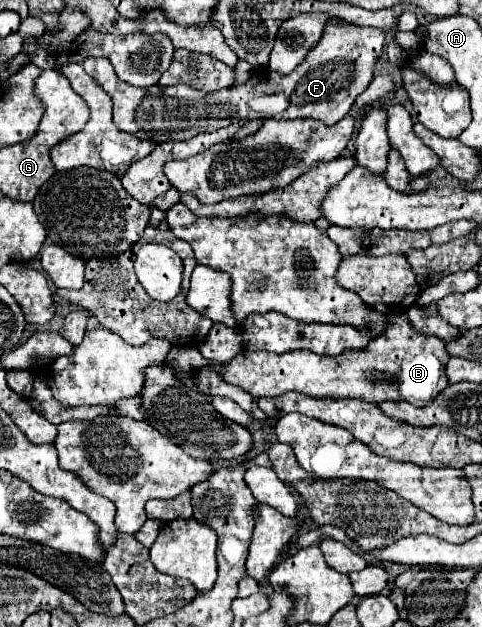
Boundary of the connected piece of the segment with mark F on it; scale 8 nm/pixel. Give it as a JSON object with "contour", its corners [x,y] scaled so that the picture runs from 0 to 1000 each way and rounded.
{"contour":[[[701,32],[701,38],[685,38],[676,45],[668,64],[635,86],[635,96],[610,115],[585,121],[577,115],[535,112],[515,131],[452,147],[415,147],[386,134],[353,140],[282,140],[249,131],[220,93],[183,93],[170,105],[178,118],[232,153],[237,198],[249,207],[286,220],[349,226],[390,223],[415,211],[444,211],[485,198],[485,191],[647,188],[672,198],[697,198],[710,185],[722,185],[734,159],[768,137],[793,77],[797,51],[788,45],[710,38]]]}

